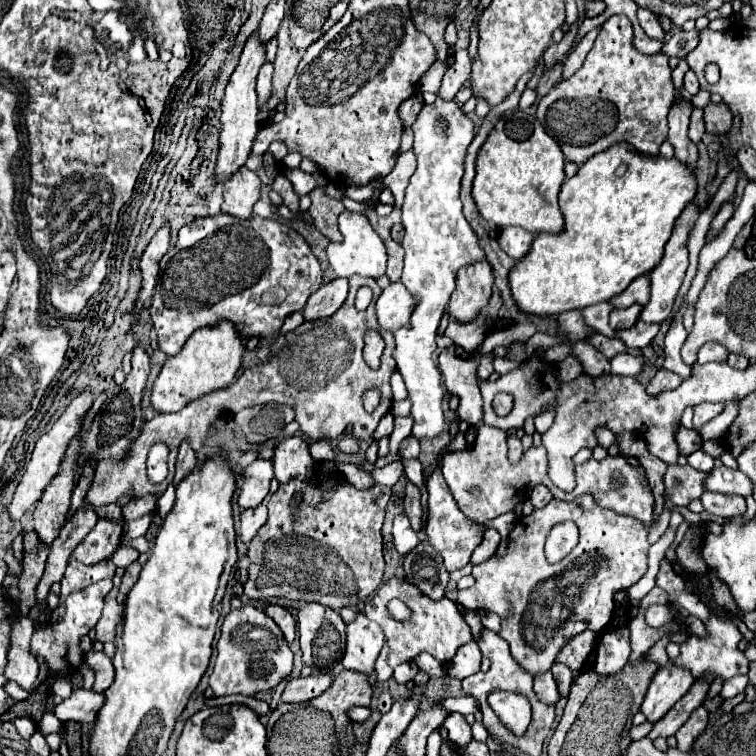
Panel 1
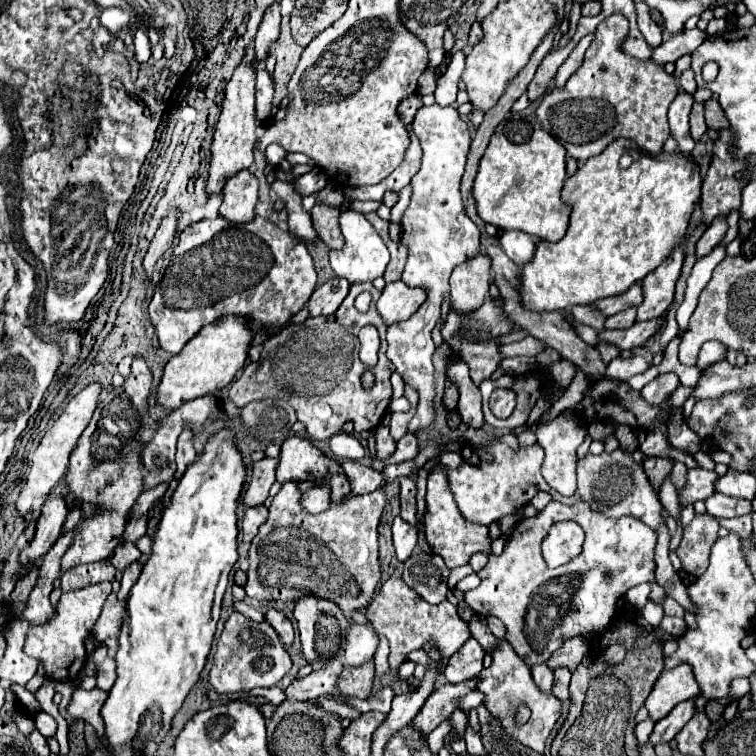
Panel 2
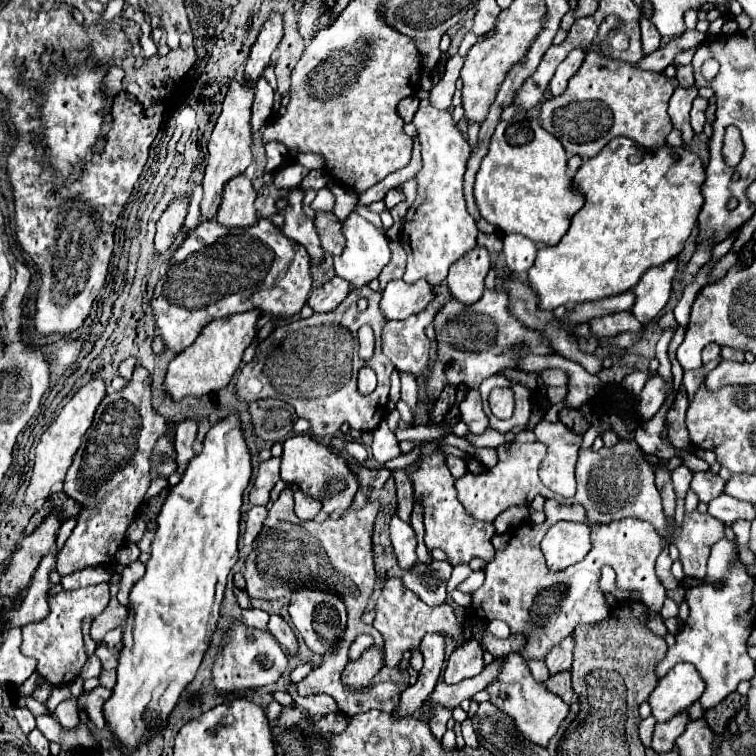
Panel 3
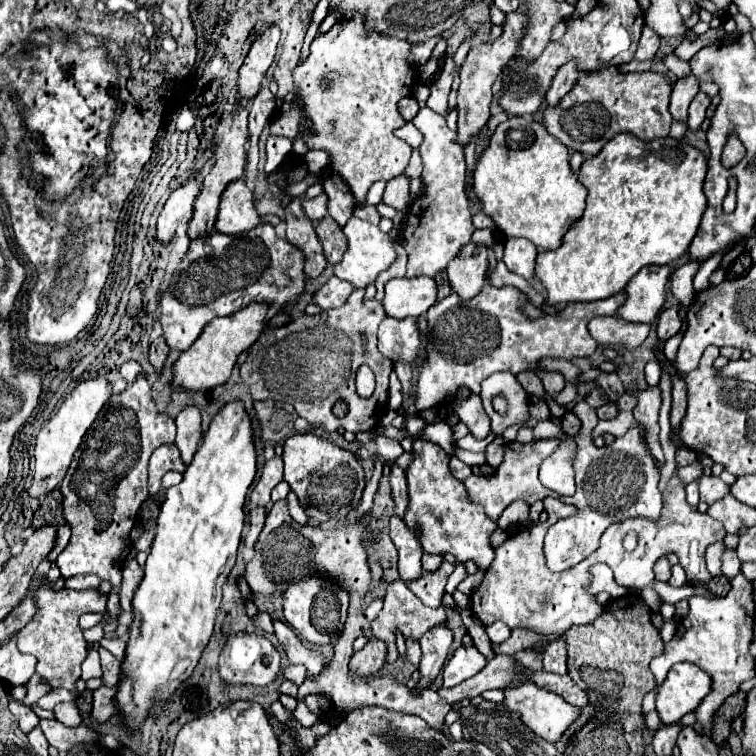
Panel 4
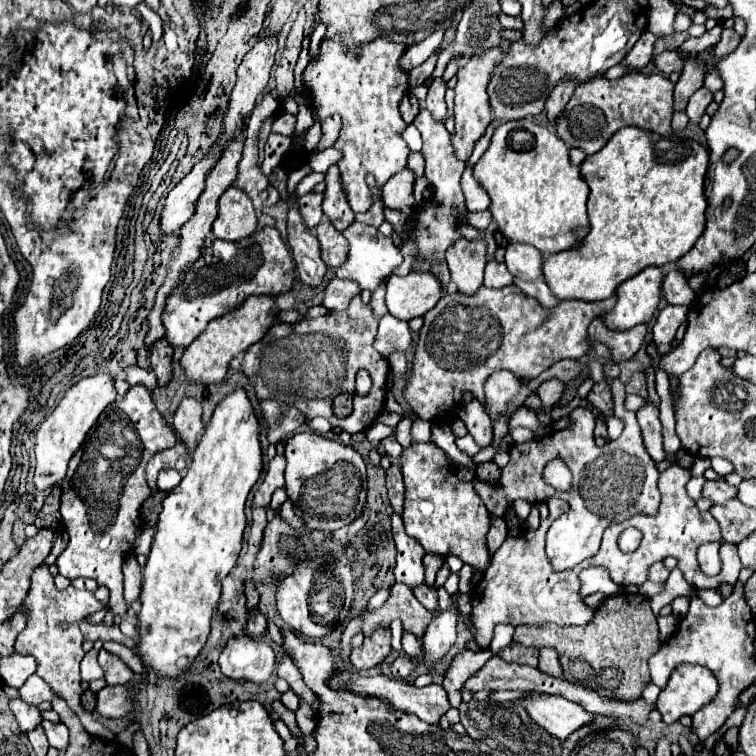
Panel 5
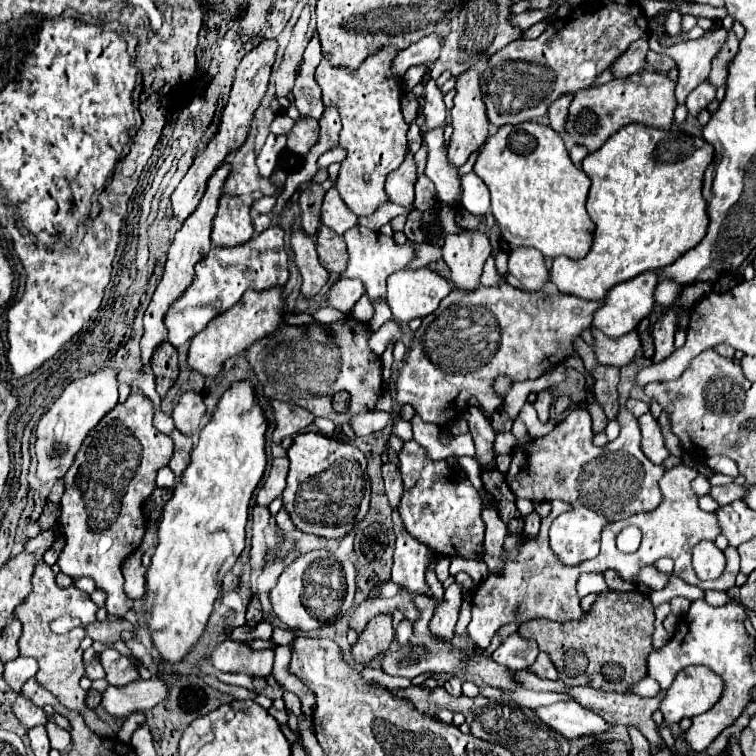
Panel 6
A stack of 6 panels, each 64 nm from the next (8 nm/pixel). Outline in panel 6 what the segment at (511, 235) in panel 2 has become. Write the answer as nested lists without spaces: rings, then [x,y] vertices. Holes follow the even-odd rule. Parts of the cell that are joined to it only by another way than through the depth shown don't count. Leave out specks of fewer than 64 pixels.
[[[512,248],[508,254],[508,272],[516,276],[526,290],[538,292],[548,282],[544,256],[534,248]]]

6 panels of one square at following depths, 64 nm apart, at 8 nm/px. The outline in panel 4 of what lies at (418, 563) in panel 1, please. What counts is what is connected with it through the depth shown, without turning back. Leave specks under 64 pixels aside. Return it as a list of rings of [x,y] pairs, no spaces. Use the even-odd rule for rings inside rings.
[[[442,562],[438,570],[434,572],[424,572],[418,580],[406,582],[406,586],[426,604],[426,606],[442,606],[442,596],[444,596],[444,586],[448,576],[454,572],[454,564]]]

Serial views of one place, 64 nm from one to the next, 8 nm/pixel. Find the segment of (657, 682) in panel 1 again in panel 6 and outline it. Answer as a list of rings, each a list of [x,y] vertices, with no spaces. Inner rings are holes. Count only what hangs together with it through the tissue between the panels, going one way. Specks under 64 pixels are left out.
[[[688,666],[680,670],[660,702],[666,724],[698,716],[710,710],[722,696],[724,682],[706,666]]]

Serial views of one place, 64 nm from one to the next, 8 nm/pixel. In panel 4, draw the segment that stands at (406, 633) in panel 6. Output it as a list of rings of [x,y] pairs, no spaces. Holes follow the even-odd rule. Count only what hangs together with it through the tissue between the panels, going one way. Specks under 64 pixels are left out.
[[[406,640],[406,658],[418,666],[420,664],[420,644],[416,640]]]

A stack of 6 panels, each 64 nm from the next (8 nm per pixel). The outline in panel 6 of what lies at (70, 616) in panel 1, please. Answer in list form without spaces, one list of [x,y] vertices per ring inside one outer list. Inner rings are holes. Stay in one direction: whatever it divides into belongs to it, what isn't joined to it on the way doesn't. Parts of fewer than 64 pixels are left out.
[[[40,562],[34,570],[34,576],[32,576],[32,592],[28,594],[28,598],[16,608],[16,616],[18,620],[22,622],[24,630],[22,630],[22,636],[18,640],[18,648],[20,648],[20,656],[32,656],[38,660],[40,664],[40,670],[36,674],[36,680],[48,688],[68,710],[76,710],[84,720],[86,720],[86,726],[96,732],[100,738],[114,738],[116,732],[104,724],[94,710],[90,710],[86,704],[84,704],[84,698],[86,698],[86,690],[80,688],[80,678],[84,676],[84,664],[82,664],[82,648],[80,648],[80,642],[82,638],[86,636],[82,628],[74,628],[70,630],[68,634],[60,636],[60,634],[54,634],[50,630],[50,622],[60,618],[60,616],[76,616],[80,618],[84,624],[90,622],[90,620],[96,620],[96,610],[98,606],[90,600],[90,594],[78,590],[76,586],[70,586],[70,588],[58,588],[56,582],[54,582],[54,572],[52,568],[46,564],[46,562]]]

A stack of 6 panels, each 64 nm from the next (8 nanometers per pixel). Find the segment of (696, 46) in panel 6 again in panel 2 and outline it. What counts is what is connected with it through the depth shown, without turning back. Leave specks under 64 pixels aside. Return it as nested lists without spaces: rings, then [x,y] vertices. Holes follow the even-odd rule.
[[[678,94],[676,100],[670,104],[668,110],[668,122],[670,122],[670,134],[678,142],[678,152],[682,156],[692,156],[694,150],[694,140],[690,138],[690,128],[688,128],[688,116],[692,110],[692,94]]]

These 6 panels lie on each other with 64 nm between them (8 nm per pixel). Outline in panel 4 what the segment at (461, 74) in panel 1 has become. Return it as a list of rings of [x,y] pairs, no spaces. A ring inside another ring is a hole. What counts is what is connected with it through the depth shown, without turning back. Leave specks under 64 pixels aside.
[[[446,58],[444,70],[442,70],[440,78],[430,86],[430,98],[426,102],[434,112],[438,112],[438,114],[448,112],[448,94],[450,94],[450,86],[452,86],[452,80],[456,74],[458,74],[458,66],[454,64],[452,58]]]

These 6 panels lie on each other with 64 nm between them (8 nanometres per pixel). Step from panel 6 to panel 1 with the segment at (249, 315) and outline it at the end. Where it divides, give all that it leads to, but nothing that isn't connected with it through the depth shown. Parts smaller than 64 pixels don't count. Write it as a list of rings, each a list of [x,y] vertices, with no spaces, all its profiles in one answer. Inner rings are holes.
[[[226,322],[216,324],[214,328],[202,328],[194,332],[186,340],[180,354],[166,358],[152,386],[152,394],[150,394],[152,408],[160,414],[178,412],[194,398],[226,388],[234,380],[234,374],[242,364],[242,354],[244,354],[244,344],[242,340],[238,340],[238,336],[234,336],[234,328],[230,328],[230,324]]]

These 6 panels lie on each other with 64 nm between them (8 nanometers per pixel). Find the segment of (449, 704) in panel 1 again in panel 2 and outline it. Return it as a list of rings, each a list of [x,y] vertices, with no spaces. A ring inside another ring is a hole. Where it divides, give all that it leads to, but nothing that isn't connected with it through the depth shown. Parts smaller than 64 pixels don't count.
[[[470,692],[470,694],[466,694],[466,696],[462,696],[460,700],[458,700],[458,708],[462,710],[462,712],[470,712],[470,710],[476,710],[478,706],[482,704],[482,694],[478,694],[478,692]]]

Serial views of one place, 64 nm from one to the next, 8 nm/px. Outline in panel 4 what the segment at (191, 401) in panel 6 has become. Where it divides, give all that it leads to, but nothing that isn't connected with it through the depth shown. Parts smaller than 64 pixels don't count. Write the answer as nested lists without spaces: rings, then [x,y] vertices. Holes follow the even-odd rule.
[[[190,406],[184,408],[178,418],[176,418],[176,426],[178,426],[178,434],[176,434],[176,446],[180,450],[182,462],[188,466],[192,462],[192,456],[196,454],[196,446],[200,440],[200,410]]]

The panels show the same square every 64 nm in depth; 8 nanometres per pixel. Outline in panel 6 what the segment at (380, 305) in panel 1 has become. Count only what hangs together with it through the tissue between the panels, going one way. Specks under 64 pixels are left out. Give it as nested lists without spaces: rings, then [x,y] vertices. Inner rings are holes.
[[[400,270],[388,278],[388,306],[398,322],[410,322],[434,312],[444,296],[450,294],[450,284],[440,274],[420,270]]]

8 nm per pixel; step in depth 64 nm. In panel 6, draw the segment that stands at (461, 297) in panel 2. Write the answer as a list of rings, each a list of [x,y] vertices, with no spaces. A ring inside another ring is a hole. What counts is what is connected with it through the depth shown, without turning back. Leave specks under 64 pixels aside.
[[[468,230],[462,234],[446,236],[442,258],[452,270],[452,282],[460,290],[476,290],[480,284],[482,268],[490,256],[490,240],[482,230]]]

